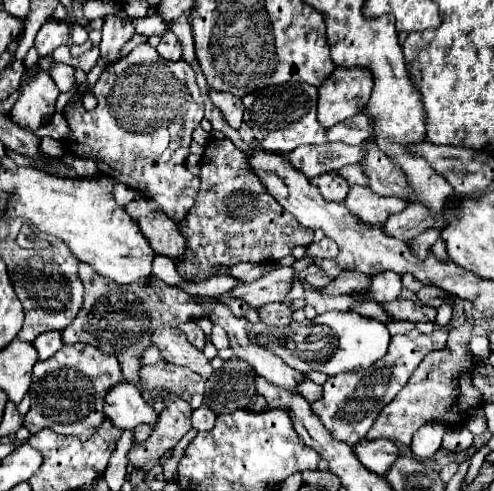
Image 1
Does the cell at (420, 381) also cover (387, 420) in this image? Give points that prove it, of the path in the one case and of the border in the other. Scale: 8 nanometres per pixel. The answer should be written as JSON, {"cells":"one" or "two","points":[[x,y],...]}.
{"cells":"one","points":[[403,402]]}

